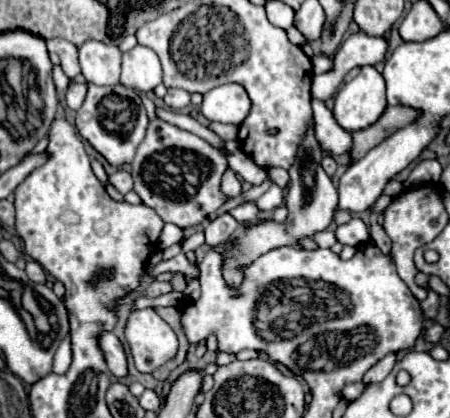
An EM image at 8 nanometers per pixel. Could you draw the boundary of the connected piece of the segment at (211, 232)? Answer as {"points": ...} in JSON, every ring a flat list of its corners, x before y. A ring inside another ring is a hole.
{"points":[[221,214,205,226,205,242,215,248,229,240,239,230,239,222,231,214]]}

